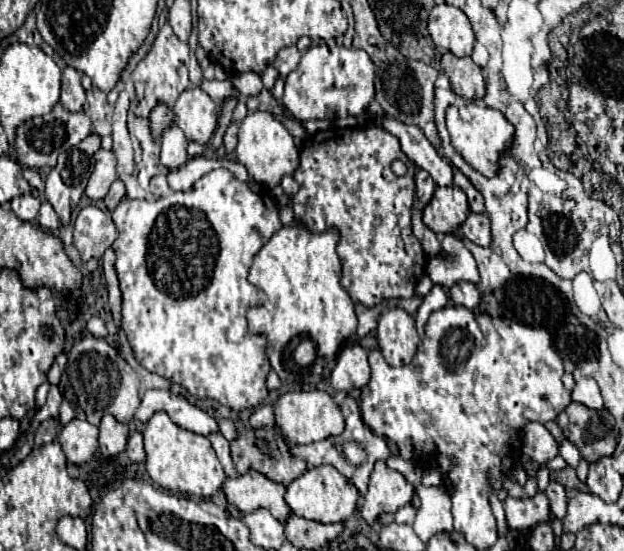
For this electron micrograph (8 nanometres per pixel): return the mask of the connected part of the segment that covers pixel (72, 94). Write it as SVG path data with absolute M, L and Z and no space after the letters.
M71 66L63 68L61 104L69 112L79 112L83 108L83 104L85 104L85 90L81 86L81 74L75 68L71 68Z

